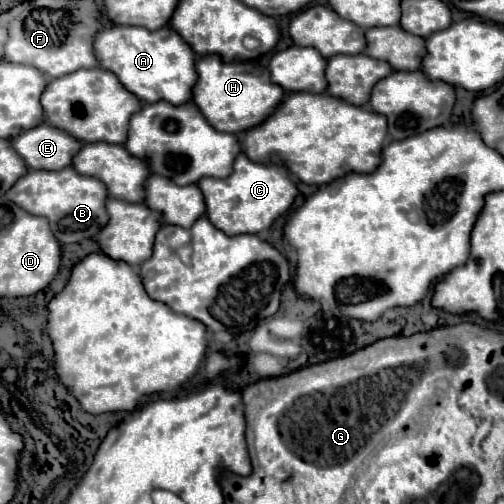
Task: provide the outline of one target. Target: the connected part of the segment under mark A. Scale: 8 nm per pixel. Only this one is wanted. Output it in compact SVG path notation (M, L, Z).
M112 26L98 32L94 42L96 56L104 70L114 72L120 82L144 102L166 100L170 104L186 104L192 100L192 88L198 80L196 56L188 42L172 28L150 32L142 26Z

